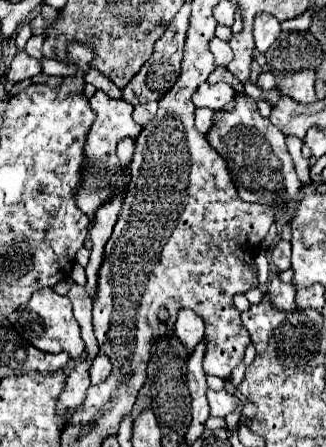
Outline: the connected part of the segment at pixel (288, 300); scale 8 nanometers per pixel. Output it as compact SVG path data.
M279 277L269 281L267 295L269 295L269 301L275 305L275 309L281 309L285 313L293 313L293 309L297 309L295 289L291 289L291 283L281 283Z

